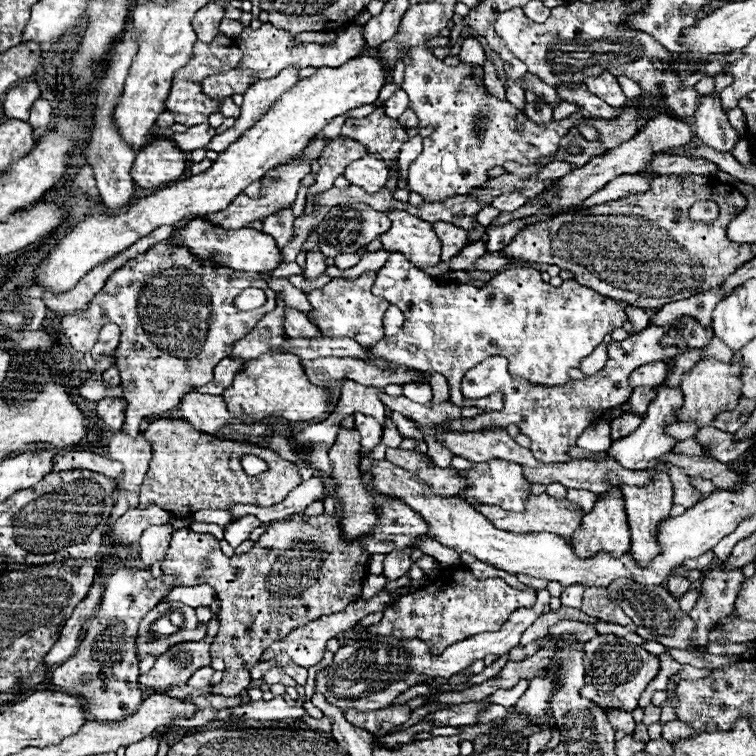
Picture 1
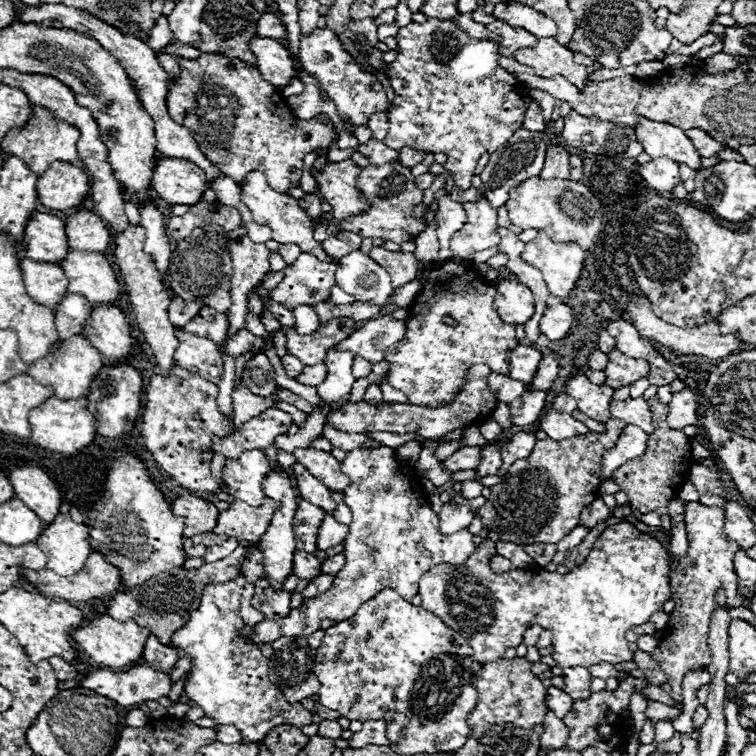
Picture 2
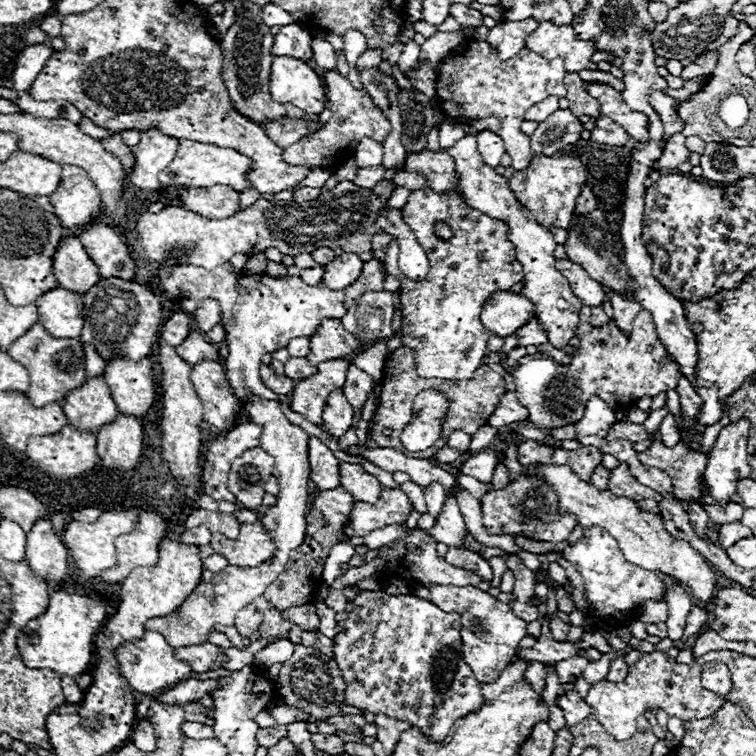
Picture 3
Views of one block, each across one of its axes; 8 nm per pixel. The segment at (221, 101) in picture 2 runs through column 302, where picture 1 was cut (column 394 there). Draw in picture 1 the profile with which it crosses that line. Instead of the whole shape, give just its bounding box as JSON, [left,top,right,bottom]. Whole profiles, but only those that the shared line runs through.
[342,106,408,166]

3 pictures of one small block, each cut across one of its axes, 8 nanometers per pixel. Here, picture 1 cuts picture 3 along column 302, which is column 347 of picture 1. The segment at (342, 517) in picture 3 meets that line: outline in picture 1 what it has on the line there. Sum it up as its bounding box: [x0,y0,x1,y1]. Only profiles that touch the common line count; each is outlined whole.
[162,500,428,698]

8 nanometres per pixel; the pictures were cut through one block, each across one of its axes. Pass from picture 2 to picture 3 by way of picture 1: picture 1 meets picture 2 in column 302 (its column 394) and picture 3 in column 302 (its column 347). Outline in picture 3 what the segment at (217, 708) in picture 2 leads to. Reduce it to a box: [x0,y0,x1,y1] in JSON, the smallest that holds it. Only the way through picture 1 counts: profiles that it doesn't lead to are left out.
[272,702,310,724]

